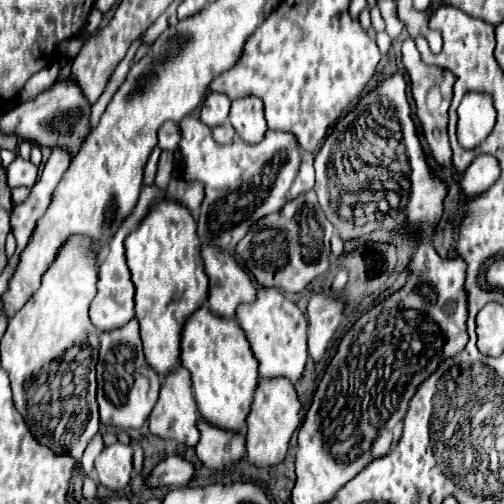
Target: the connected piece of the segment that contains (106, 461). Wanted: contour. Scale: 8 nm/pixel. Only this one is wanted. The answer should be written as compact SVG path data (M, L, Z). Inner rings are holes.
M120 442L104 448L96 458L96 474L100 484L108 490L124 490L132 474L132 448Z

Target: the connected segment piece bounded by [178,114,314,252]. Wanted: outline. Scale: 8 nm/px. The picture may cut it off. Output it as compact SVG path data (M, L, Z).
M192 114L178 126L182 134L178 150L184 156L182 178L186 182L202 182L206 192L198 216L198 236L202 244L234 252L234 246L254 222L266 214L278 212L286 202L314 186L312 154L300 150L296 138L288 132L268 130L260 144L248 144L236 138L230 146L220 146L212 140L210 128Z

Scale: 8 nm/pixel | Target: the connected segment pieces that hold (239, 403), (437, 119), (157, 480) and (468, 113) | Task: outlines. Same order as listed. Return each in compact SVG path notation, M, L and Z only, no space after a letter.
M206 306L188 318L182 330L182 366L192 374L192 388L202 420L234 434L246 434L246 416L258 386L258 360L234 318L214 316Z
M406 38L402 44L402 64L406 72L410 74L412 82L412 98L416 102L416 116L422 126L424 140L428 144L428 150L436 164L440 166L452 166L452 148L448 142L448 108L452 102L452 86L454 86L454 74L438 68L438 66L426 66L420 60L420 52L414 46L412 38Z
M168 456L162 460L152 476L148 478L148 484L152 486L164 486L164 488L176 488L176 486L188 486L196 476L196 468L192 462L184 460L182 456Z
M468 92L460 104L460 112L458 140L464 148L476 148L490 134L496 122L492 96L482 92Z

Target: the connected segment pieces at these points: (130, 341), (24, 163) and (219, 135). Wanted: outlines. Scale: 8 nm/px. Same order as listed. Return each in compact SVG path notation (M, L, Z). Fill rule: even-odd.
M132 318L120 330L100 334L100 358L96 370L100 422L116 428L142 428L158 400L160 376L150 368L144 358L136 318Z
M16 156L16 160L6 168L6 174L8 174L10 188L18 188L18 186L32 188L36 184L36 178L38 178L38 168L32 162Z
M228 122L222 126L216 126L212 132L214 132L214 140L220 144L230 144L234 138L234 128Z

